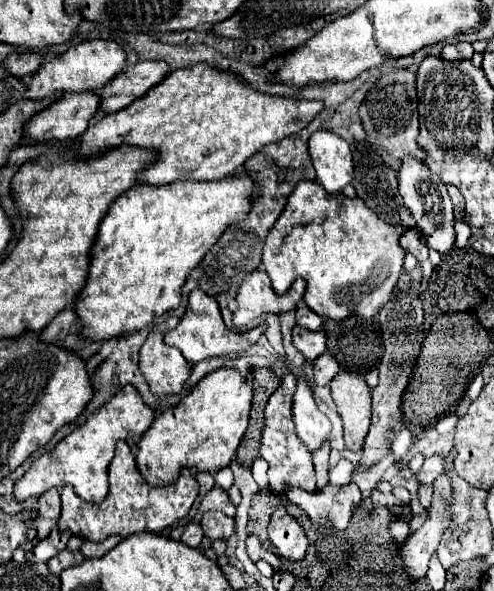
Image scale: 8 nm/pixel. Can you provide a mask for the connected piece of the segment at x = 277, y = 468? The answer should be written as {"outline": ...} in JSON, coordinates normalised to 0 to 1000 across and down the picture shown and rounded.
{"outline":[[[581,631],[573,648],[549,668],[549,675],[536,689],[536,723],[528,733],[524,770],[545,780],[545,814],[549,814],[549,827],[561,838],[573,838],[577,821],[605,821],[621,831],[642,827],[638,797],[634,797],[634,783],[630,783],[630,763],[621,756],[613,756],[609,743],[601,743],[593,709],[589,709],[593,706],[589,702],[589,672],[593,672],[597,651],[601,651],[601,638],[593,631]]]}

